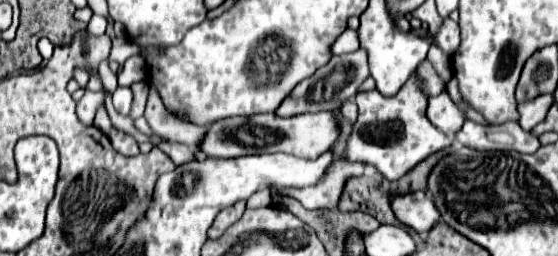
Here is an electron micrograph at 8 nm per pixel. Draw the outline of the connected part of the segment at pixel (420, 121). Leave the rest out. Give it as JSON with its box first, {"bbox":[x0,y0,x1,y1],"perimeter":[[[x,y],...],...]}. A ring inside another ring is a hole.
{"bbox":[344,77,454,181],"perimeter":[[[412,77],[396,95],[384,97],[376,89],[356,95],[358,119],[352,125],[352,133],[346,141],[344,159],[360,161],[376,167],[388,181],[398,181],[418,163],[430,155],[454,145],[454,139],[444,135],[426,117],[426,97],[418,89],[418,77]]]}

